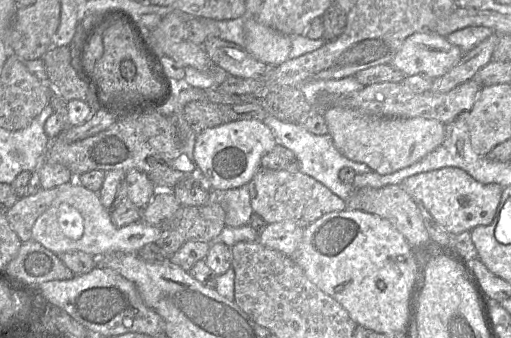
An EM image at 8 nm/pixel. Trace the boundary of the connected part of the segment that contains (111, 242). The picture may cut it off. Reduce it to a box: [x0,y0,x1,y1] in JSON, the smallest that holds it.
[32,182,164,257]

